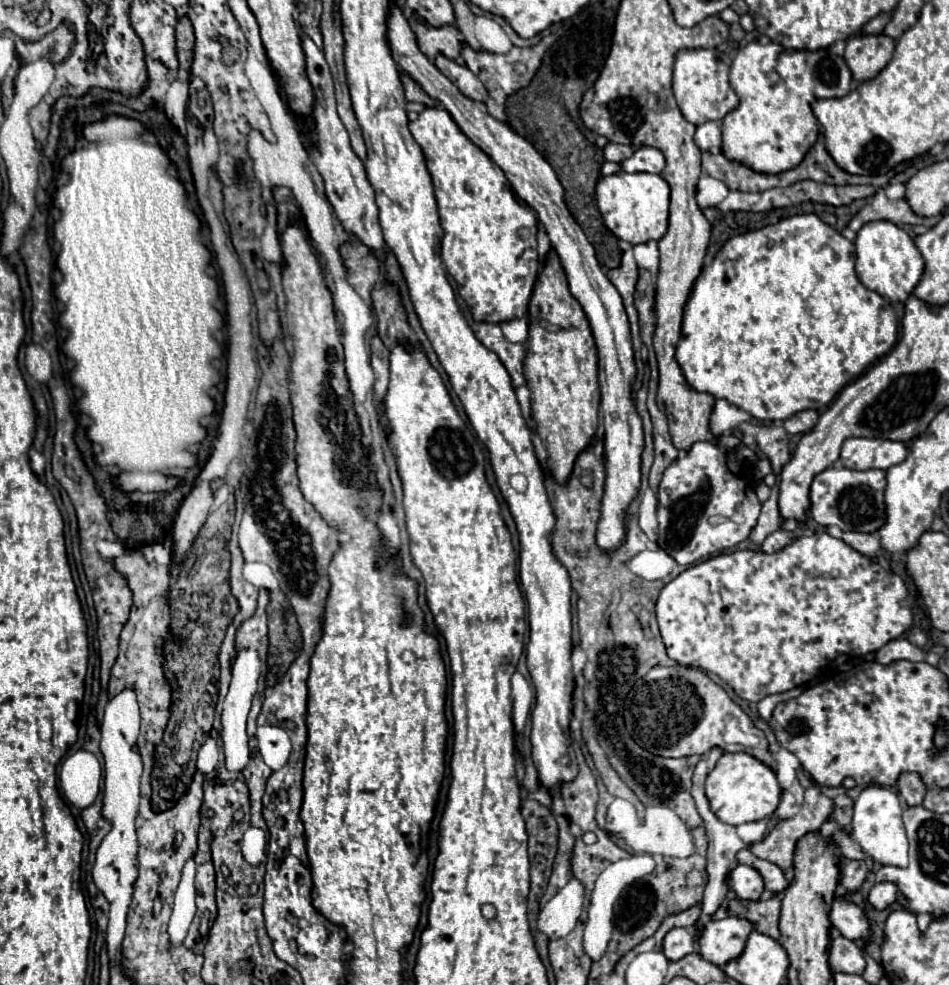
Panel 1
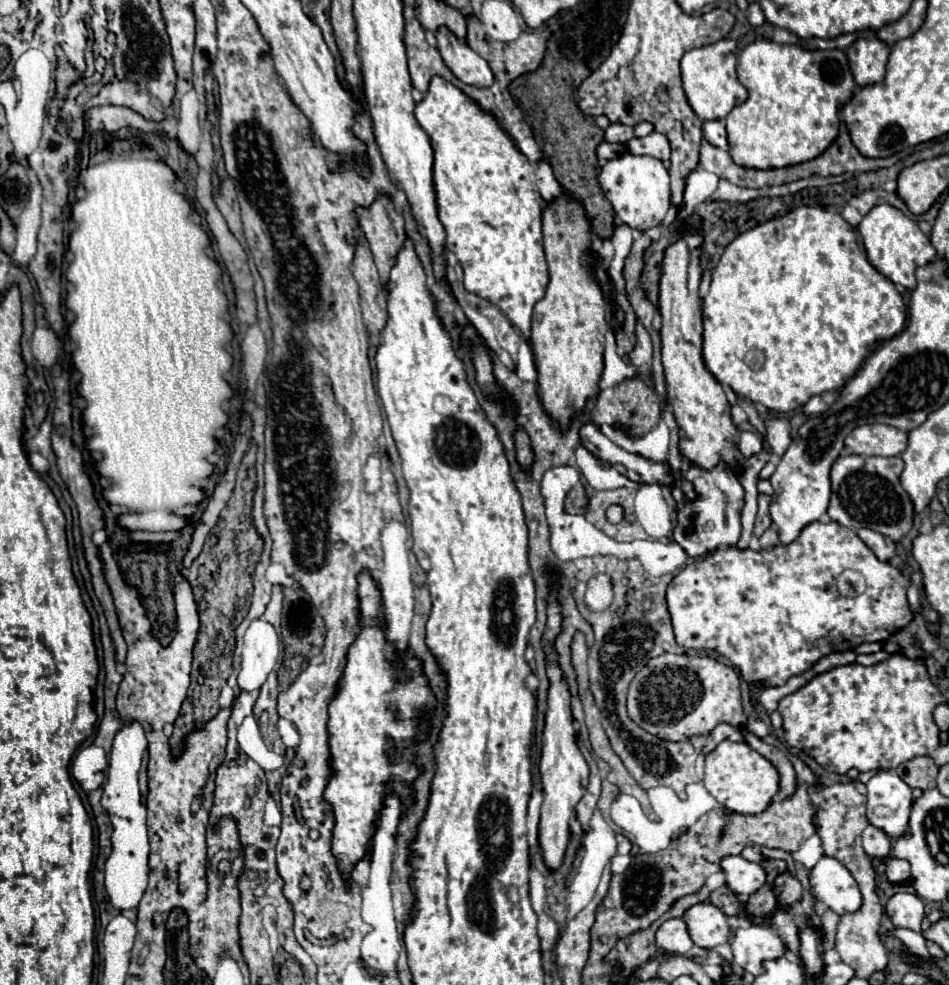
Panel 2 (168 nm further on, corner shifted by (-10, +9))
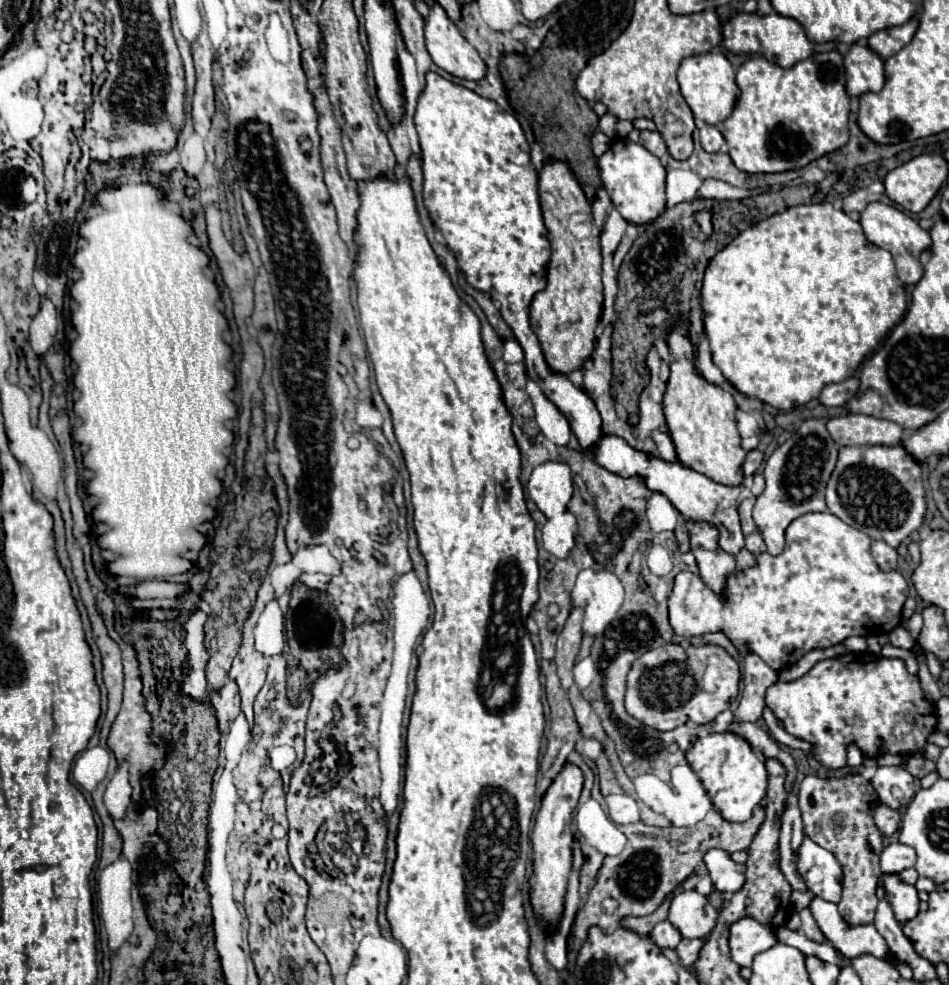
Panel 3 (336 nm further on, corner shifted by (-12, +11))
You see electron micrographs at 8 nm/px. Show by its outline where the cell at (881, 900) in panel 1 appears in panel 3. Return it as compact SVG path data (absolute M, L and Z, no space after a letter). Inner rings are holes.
M891 843L881 853L881 871L883 873L901 873L915 865L915 851L903 843Z

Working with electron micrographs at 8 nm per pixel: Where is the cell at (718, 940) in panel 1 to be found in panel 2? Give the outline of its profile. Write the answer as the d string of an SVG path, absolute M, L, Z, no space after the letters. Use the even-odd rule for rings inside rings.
M695 903L683 913L683 921L687 925L687 933L691 941L699 947L715 947L729 943L731 927L727 917L711 903Z

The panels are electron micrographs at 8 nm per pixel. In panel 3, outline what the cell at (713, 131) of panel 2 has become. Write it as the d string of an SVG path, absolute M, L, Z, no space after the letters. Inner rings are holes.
M703 125L699 129L699 133L701 133L701 145L709 153L715 153L725 145L725 139L723 139L721 131L715 125Z

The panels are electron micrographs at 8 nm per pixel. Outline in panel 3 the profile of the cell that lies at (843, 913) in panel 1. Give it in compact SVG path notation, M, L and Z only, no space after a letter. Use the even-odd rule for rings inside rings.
M811 839L803 841L797 857L799 873L807 889L825 901L839 903L843 893L843 867L839 865L837 857Z

